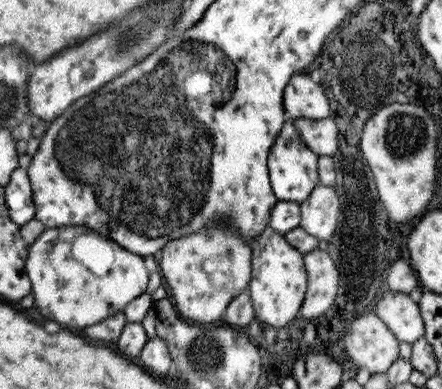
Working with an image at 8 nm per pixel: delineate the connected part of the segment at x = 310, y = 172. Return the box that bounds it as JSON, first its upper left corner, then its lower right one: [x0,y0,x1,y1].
[267,118,319,203]

